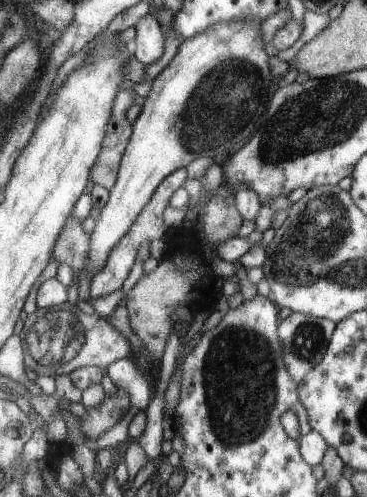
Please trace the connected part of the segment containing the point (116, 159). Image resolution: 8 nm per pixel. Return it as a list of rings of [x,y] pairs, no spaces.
[[[130,85],[117,91],[108,129],[102,138],[101,154],[97,155],[90,168],[90,179],[93,183],[102,184],[108,190],[116,181],[119,163],[131,134],[132,126],[126,120],[125,113],[132,103],[133,93]]]

